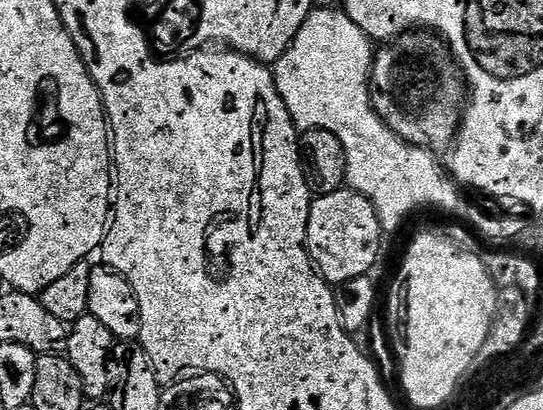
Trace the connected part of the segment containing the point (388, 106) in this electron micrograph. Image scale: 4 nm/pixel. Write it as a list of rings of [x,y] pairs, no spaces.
[[[408,32],[395,39],[391,44],[384,44],[375,51],[372,63],[372,77],[370,79],[370,89],[372,92],[372,107],[380,113],[384,123],[400,137],[403,142],[408,142],[412,146],[422,146],[425,150],[440,152],[440,149],[451,147],[456,141],[456,135],[460,133],[460,123],[462,115],[466,109],[466,79],[464,71],[460,69],[459,62],[452,56],[447,42],[435,32]]]

